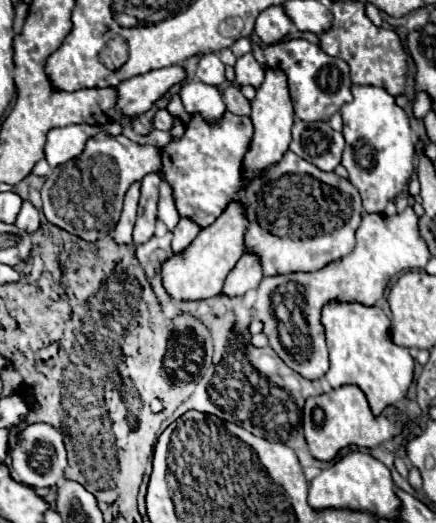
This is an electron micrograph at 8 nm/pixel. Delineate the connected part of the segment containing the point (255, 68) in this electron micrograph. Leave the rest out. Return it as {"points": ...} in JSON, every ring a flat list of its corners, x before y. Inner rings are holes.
{"points":[[249,52,241,58,237,58,237,64,235,64,235,84,239,86,245,86,245,84,251,84,251,86,259,86,263,82,263,66,255,60,255,56]]}

